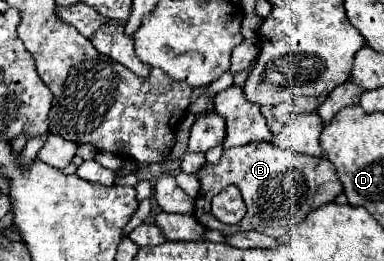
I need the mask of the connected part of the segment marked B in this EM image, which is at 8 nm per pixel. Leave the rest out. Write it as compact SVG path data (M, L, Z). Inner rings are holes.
M255 142L237 148L223 150L223 156L217 164L205 162L203 168L197 170L197 180L201 182L201 190L195 198L193 216L211 230L219 230L221 234L233 234L241 230L257 230L271 238L285 236L293 226L297 226L311 210L329 204L343 192L341 182L337 180L337 172L327 158L315 158L305 154L295 154L293 150L279 148L271 142ZM235 184L245 200L247 214L243 222L235 226L227 226L211 214L211 200L219 194L219 190Z

